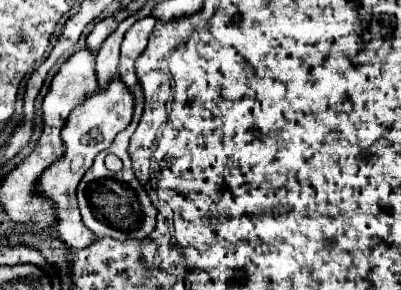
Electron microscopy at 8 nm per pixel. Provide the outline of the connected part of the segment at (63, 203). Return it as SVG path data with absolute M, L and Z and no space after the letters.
M116 76L106 90L94 92L92 96L86 98L86 102L80 108L76 108L70 114L66 126L62 128L64 154L58 162L54 162L50 168L46 168L40 174L40 178L34 186L34 194L40 198L46 198L56 208L56 224L50 226L48 230L42 230L44 234L56 236L58 240L62 240L64 244L68 244L72 248L84 248L96 240L96 236L90 230L86 230L86 226L80 220L80 210L76 204L76 188L78 188L82 176L86 174L86 170L92 166L96 154L106 150L114 142L116 134L122 132L130 124L132 112L134 112L132 94Z

